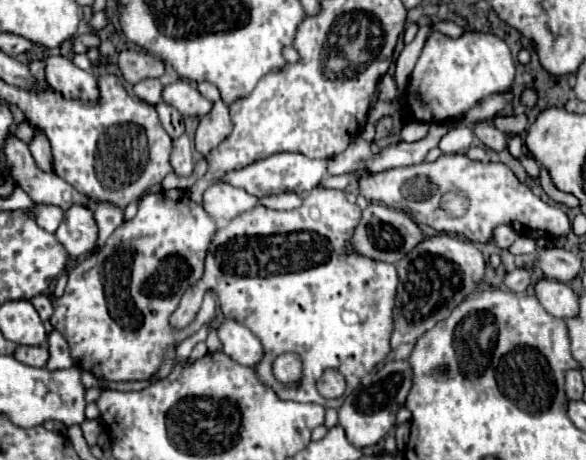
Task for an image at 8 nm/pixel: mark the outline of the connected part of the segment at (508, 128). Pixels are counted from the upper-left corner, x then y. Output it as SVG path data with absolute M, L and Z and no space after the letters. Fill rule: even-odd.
M516 115L516 117L498 117L494 119L494 125L504 131L504 133L522 133L526 129L526 115Z

